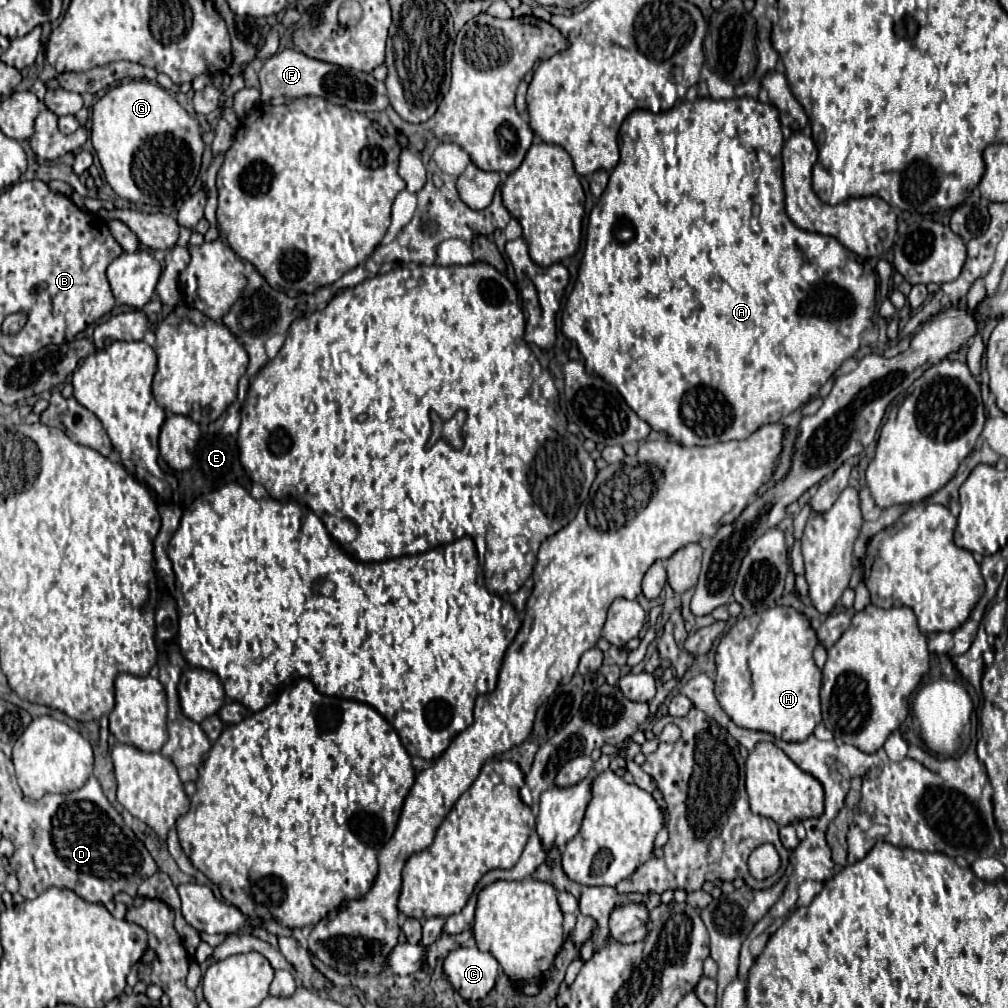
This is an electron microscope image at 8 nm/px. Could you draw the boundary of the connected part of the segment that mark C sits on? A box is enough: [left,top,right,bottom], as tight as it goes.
[444,949,498,1001]

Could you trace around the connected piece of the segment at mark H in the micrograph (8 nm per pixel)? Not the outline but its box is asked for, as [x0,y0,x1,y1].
[716,607,822,741]

